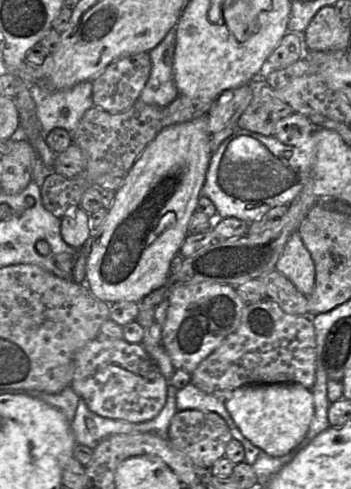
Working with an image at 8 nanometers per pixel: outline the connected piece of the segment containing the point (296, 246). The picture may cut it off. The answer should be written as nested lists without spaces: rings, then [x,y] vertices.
[[[297,231],[287,241],[275,270],[288,278],[307,297],[313,292],[315,265]]]

